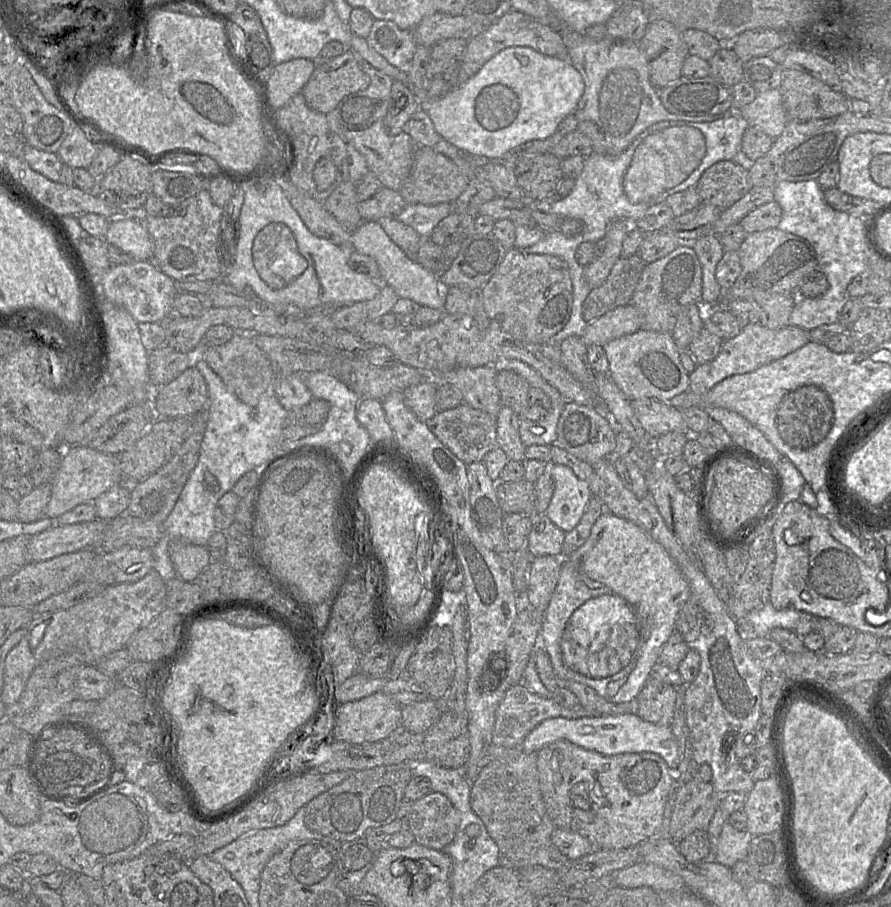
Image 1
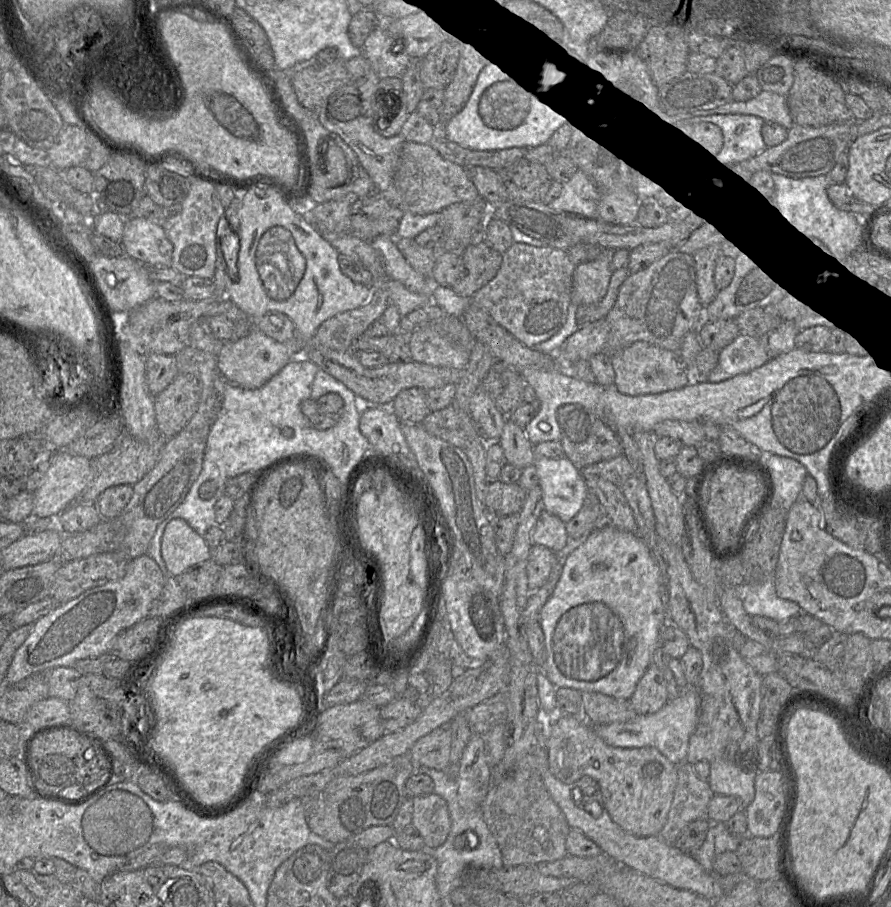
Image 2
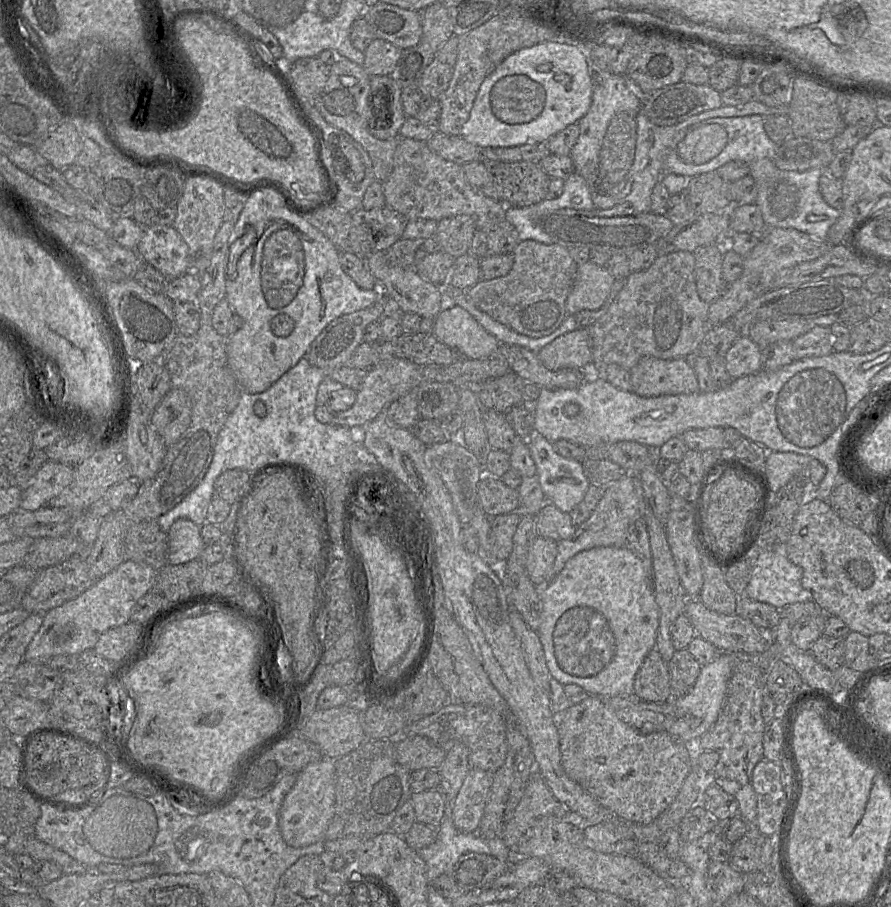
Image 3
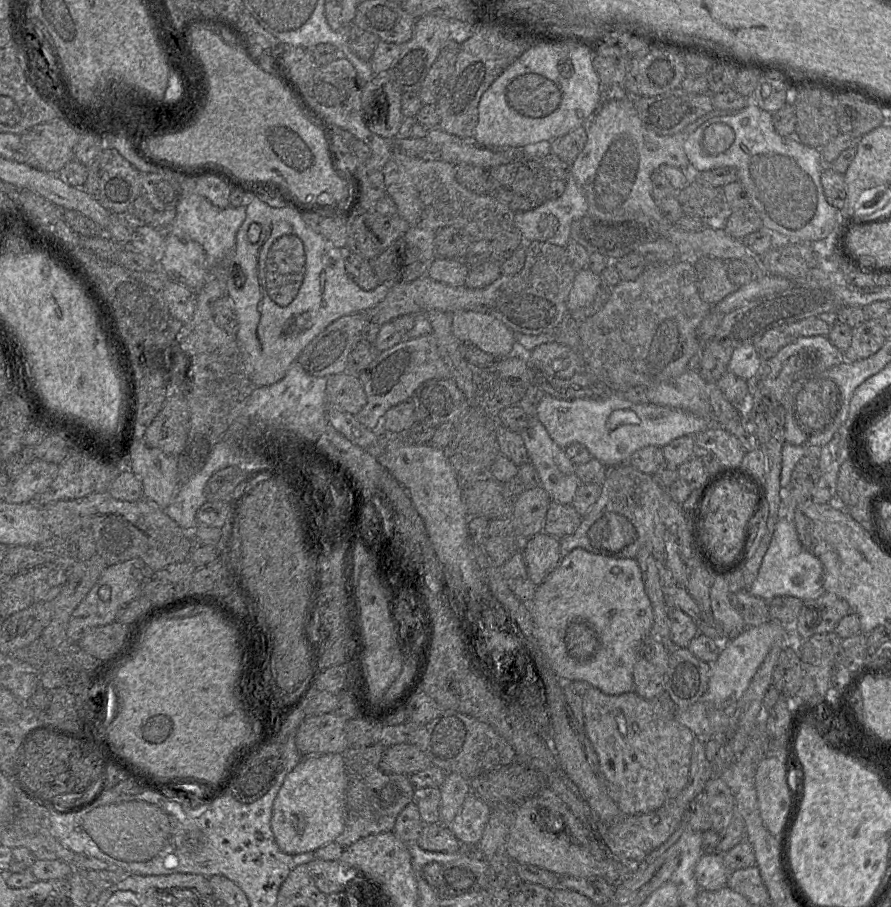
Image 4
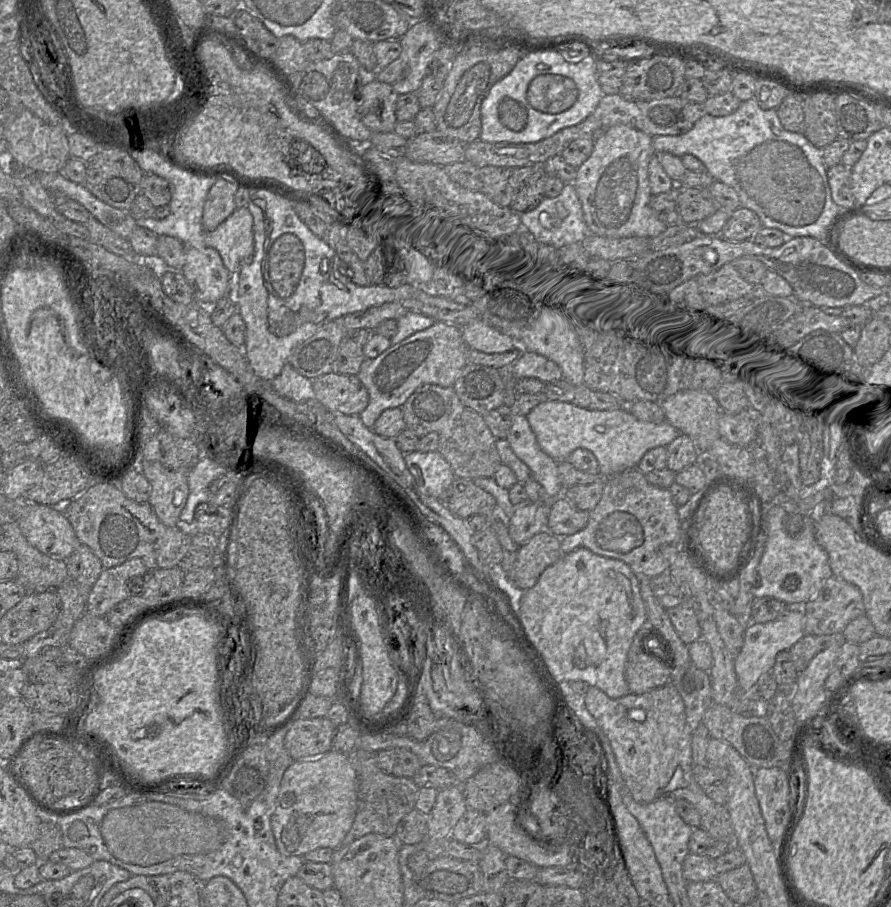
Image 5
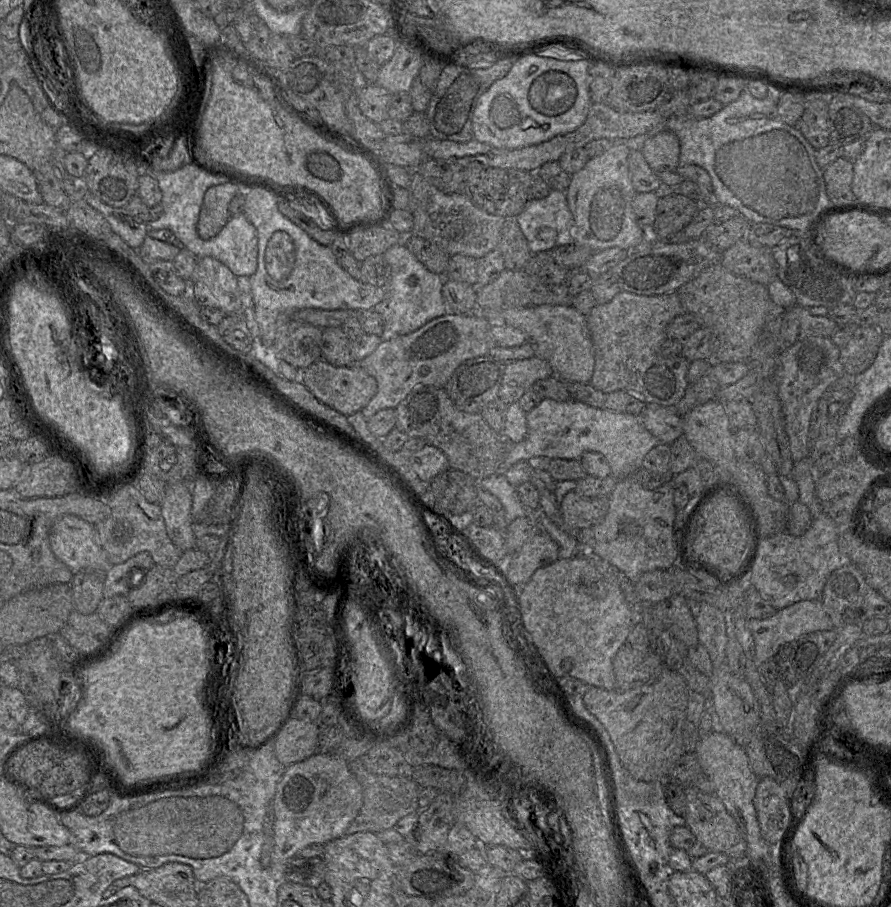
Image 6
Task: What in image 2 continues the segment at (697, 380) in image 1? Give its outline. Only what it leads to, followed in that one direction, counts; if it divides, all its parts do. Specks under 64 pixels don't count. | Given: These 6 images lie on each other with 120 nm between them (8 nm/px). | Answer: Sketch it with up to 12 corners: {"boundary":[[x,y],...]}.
{"boundary":[[739,334],[720,350],[709,382],[770,359],[761,339]]}

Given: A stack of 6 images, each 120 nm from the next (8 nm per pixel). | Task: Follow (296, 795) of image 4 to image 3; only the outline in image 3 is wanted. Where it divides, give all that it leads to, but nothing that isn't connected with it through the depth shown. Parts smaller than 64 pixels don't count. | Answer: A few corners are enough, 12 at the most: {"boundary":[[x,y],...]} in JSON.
{"boundary":[[334,760],[296,776],[278,813],[285,843],[324,840],[335,812]]}

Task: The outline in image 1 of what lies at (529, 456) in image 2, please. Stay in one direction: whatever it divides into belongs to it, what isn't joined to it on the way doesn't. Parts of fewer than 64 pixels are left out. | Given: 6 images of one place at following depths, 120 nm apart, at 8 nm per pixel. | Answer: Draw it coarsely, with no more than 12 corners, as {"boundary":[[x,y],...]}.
{"boundary":[[502,405],[497,439],[510,460],[525,461],[520,416]]}

